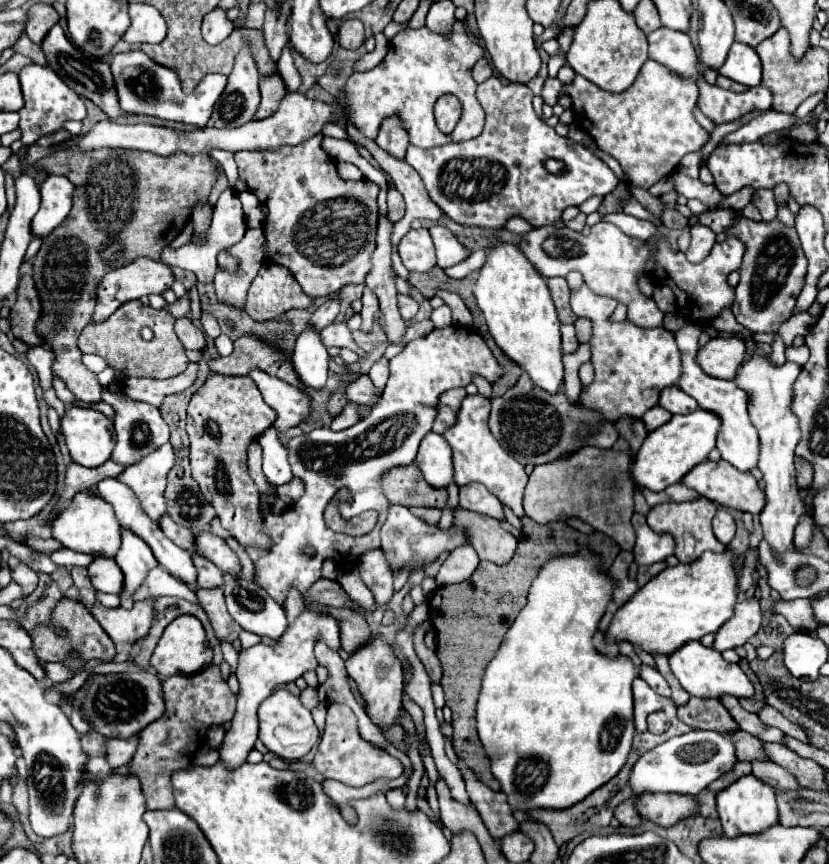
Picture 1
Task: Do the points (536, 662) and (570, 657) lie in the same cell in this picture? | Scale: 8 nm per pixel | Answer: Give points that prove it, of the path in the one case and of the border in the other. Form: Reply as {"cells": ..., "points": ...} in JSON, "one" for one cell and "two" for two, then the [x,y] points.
{"cells":"one","points":[[553,659]]}

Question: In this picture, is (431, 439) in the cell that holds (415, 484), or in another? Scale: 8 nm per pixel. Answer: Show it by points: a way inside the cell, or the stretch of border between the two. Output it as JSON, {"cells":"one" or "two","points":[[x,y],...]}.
{"cells":"two","points":[[414,462],[421,470],[425,481],[431,487],[435,487],[435,489],[447,488]]}

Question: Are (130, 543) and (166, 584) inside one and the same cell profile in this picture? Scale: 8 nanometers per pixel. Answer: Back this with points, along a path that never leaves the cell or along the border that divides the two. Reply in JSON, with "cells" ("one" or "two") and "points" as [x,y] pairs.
{"cells":"two","points":[[134,604],[133,596],[141,588],[141,585],[144,585],[145,579],[147,578],[147,575],[151,572],[151,569],[155,570],[159,566]]}

